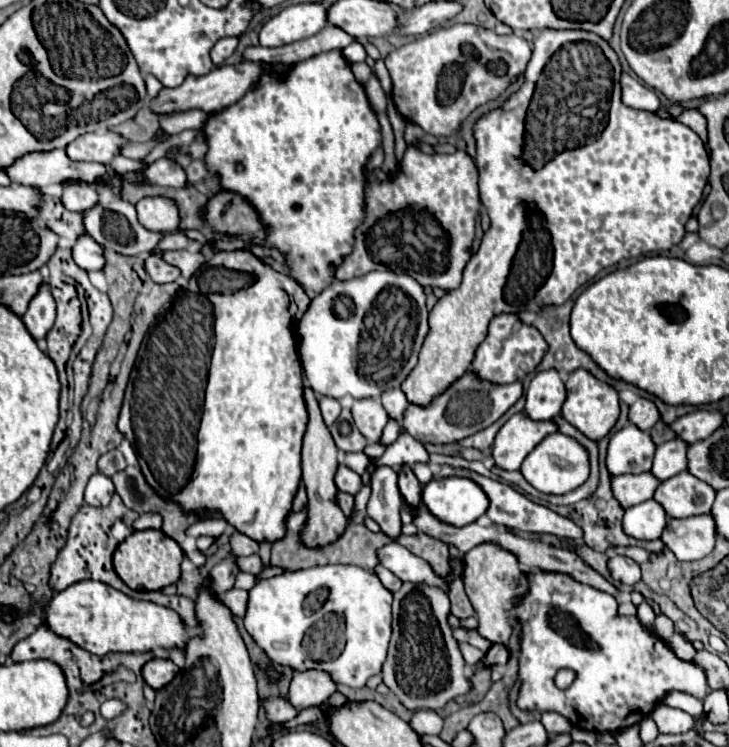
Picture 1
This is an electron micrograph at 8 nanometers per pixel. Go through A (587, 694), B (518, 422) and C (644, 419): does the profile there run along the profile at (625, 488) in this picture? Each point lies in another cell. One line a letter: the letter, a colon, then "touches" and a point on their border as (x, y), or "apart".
A: apart
B: apart
C: apart

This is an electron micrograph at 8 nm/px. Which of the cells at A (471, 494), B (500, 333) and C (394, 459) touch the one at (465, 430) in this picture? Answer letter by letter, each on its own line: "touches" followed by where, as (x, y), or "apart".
A: apart
B: touches (492, 381)
C: touches (413, 437)

